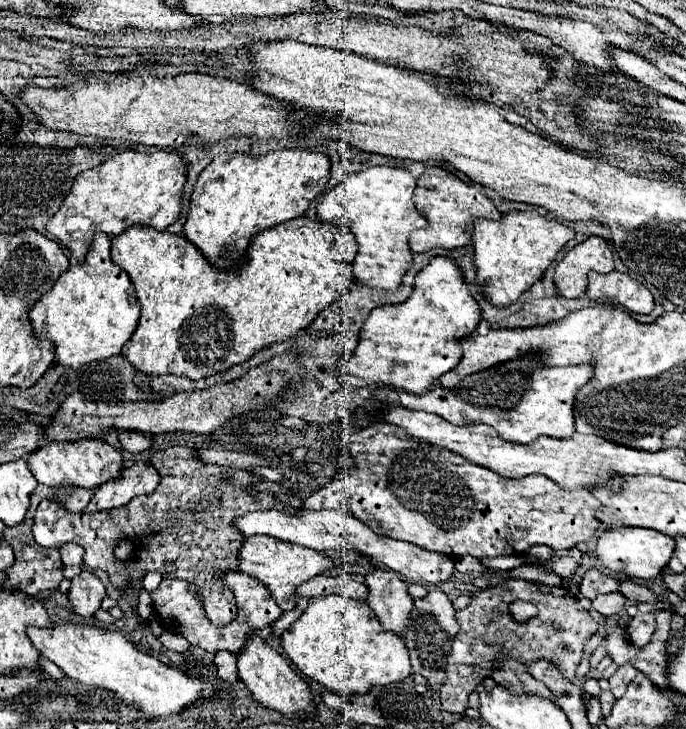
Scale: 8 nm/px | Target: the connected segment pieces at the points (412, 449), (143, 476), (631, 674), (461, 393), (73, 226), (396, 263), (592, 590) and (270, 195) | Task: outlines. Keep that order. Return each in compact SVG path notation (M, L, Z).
M372 423L366 429L360 429L360 431L352 433L352 435L348 435L348 437L344 437L340 441L340 451L346 451L354 459L354 465L350 469L338 471L330 481L324 483L322 489L318 489L308 499L304 499L304 507L306 509L316 509L316 511L320 511L320 509L346 511L346 513L354 515L356 519L360 519L364 525L368 525L374 533L390 537L390 539L398 539L398 541L408 541L412 545L418 545L418 547L426 549L426 551L444 553L444 555L448 555L452 559L458 559L462 555L472 555L472 557L478 557L478 559L490 559L490 557L500 557L500 555L524 555L532 545L548 545L554 551L556 549L572 549L580 541L594 539L598 535L598 531L600 531L600 521L596 519L596 511L600 509L600 501L590 491L564 491L564 489L558 489L556 483L550 483L550 479L544 477L544 475L528 475L528 477L522 477L522 479L508 479L508 477L496 475L496 473L488 471L486 467L470 463L468 459L464 459L462 455L458 455L454 451L448 451L448 449L434 447L430 443L412 439L412 437L408 437L408 433L404 429L400 429L396 425L390 425L390 423Z
M134 463L132 467L124 469L124 475L116 483L106 483L96 491L86 505L84 513L106 511L114 507L126 505L130 499L138 495L148 495L158 485L158 473L150 463Z
M624 665L624 667L618 667L618 671L614 673L614 677L608 679L610 691L612 691L612 695L614 695L616 699L620 699L620 697L626 693L626 687L628 687L628 683L636 677L636 673L638 673L638 671L636 671L632 665Z
M518 359L516 363L504 363L490 367L476 375L468 375L454 389L432 387L422 395L402 391L400 405L414 411L426 411L440 415L454 425L484 423L496 429L500 439L508 443L532 443L540 435L568 437L574 433L572 401L576 389L580 389L592 377L592 367L538 367L536 359Z
M122 151L74 179L60 211L46 223L46 229L58 243L70 249L72 259L82 263L96 231L114 237L132 225L144 225L156 231L164 231L172 225L180 215L180 195L184 183L186 165L180 153Z
M370 167L346 177L330 189L318 203L318 219L322 223L346 225L358 243L354 259L354 279L376 291L394 293L404 273L412 267L412 253L408 251L408 237L414 229L426 227L426 219L418 215L412 193L416 177L402 167Z
M588 569L584 573L584 577L582 577L582 583L580 583L580 595L592 601L592 599L596 599L602 593L620 591L620 586L620 581L616 581L616 579L608 577L608 575L602 575L596 569Z
M302 149L272 151L262 157L248 157L240 153L220 153L212 163L198 175L190 197L190 211L184 223L184 237L206 257L206 261L220 269L232 271L242 265L250 241L256 233L270 229L278 223L302 217L310 201L320 195L330 179L330 159L324 153L312 153Z

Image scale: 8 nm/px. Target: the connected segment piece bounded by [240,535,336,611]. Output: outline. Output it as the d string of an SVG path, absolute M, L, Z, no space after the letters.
M262 535L246 537L246 541L240 549L240 571L250 575L250 577L256 577L262 583L266 583L268 589L272 591L276 603L284 611L292 611L296 607L296 599L298 599L296 589L302 583L306 583L308 579L312 579L316 575L332 571L334 567L336 567L336 563L320 551L306 549L306 547L286 543L286 541L280 541L280 539L272 539L272 537L262 537Z

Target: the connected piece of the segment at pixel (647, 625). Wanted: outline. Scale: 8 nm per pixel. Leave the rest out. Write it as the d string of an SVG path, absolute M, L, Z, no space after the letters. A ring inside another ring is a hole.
M638 613L636 617L632 617L632 623L628 627L630 643L634 647L644 647L650 641L654 629L656 629L654 613Z

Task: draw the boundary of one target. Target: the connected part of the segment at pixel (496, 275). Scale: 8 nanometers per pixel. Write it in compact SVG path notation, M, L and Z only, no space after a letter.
M510 211L498 221L476 219L474 223L474 283L482 287L484 297L496 307L508 307L520 299L550 267L558 251L574 239L574 231L558 219L542 217L538 211Z

